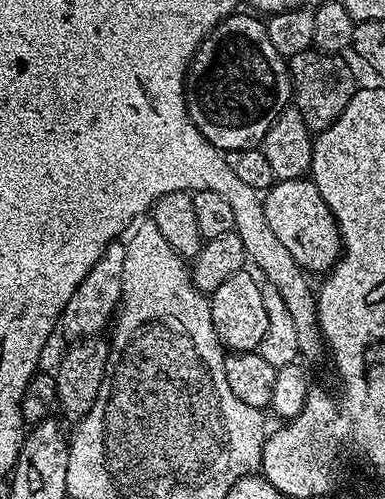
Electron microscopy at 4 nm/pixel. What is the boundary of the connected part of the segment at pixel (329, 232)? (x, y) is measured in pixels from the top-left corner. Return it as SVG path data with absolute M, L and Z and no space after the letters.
M307 177L301 179L281 179L263 195L265 221L269 221L277 241L293 253L300 267L308 273L330 272L339 262L341 240L339 226L335 223L329 205L321 197L317 185Z

